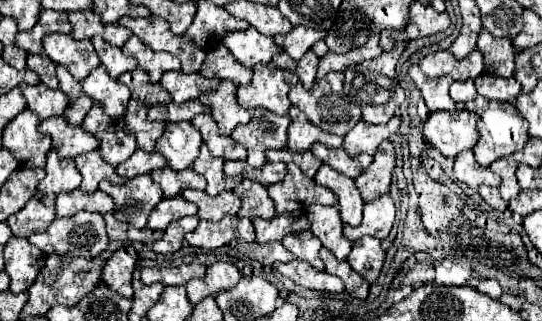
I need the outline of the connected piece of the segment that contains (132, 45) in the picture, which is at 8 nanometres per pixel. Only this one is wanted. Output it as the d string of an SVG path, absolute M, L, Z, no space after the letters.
M132 36L122 46L122 52L136 58L138 66L142 70L146 70L146 74L150 76L152 82L158 82L162 78L162 74L168 70L180 70L180 60L176 56L172 56L168 52L154 52L148 46L144 46L142 40L136 36Z

